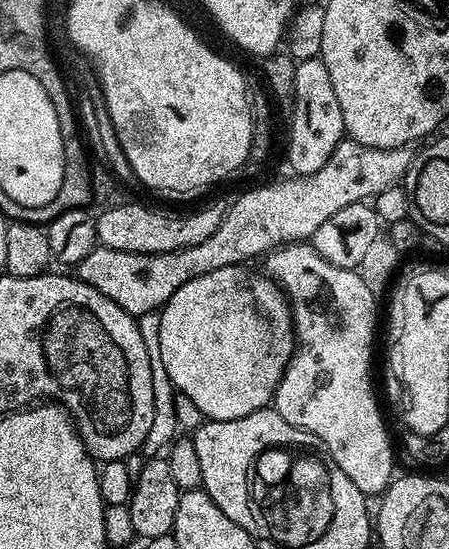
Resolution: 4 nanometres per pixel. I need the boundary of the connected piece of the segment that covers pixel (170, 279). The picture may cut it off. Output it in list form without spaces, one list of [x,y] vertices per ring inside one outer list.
[[[351,139],[342,140],[318,171],[288,175],[285,181],[272,181],[246,190],[233,205],[225,208],[218,231],[203,243],[169,253],[131,253],[100,245],[75,266],[75,276],[102,291],[106,299],[118,303],[122,311],[137,319],[143,318],[143,313],[155,314],[182,283],[190,283],[198,275],[210,275],[218,267],[244,265],[251,257],[263,258],[281,245],[307,242],[334,211],[342,211],[350,203],[375,199],[386,187],[403,182],[413,156],[413,150],[408,147],[379,149]]]

